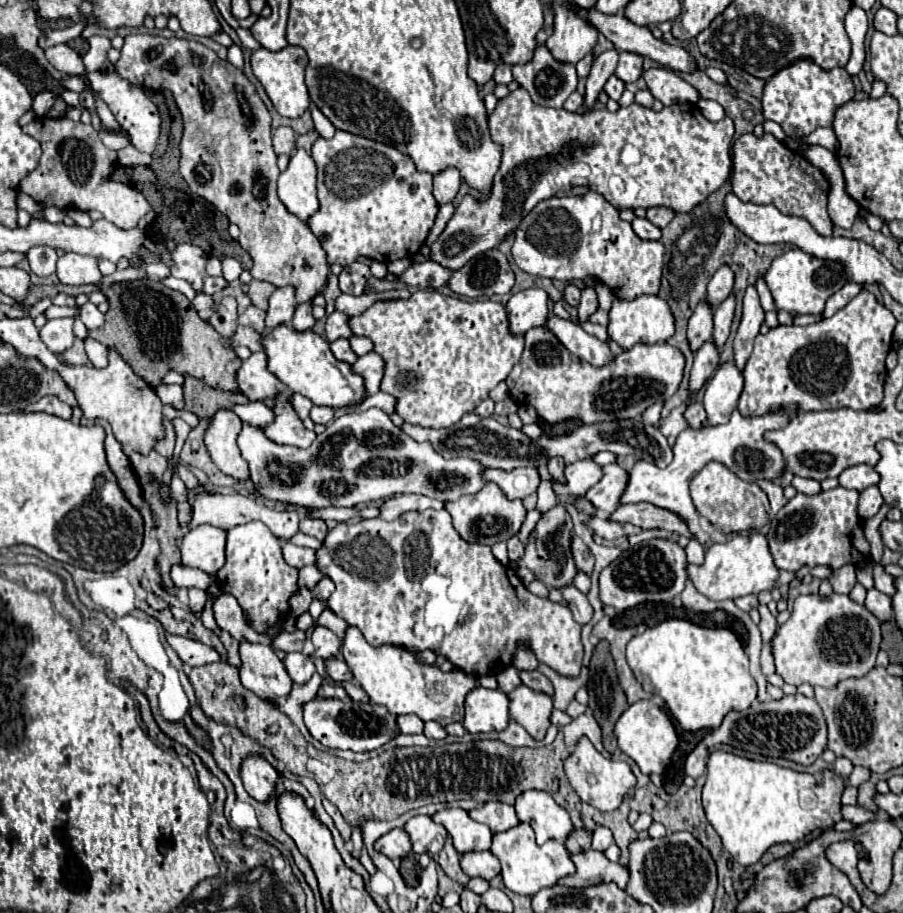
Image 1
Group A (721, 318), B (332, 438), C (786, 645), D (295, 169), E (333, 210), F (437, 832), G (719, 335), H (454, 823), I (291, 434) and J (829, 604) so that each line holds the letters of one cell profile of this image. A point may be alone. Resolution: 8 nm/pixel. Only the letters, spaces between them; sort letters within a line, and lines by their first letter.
A G
B
C J
D
E
F
H
I

